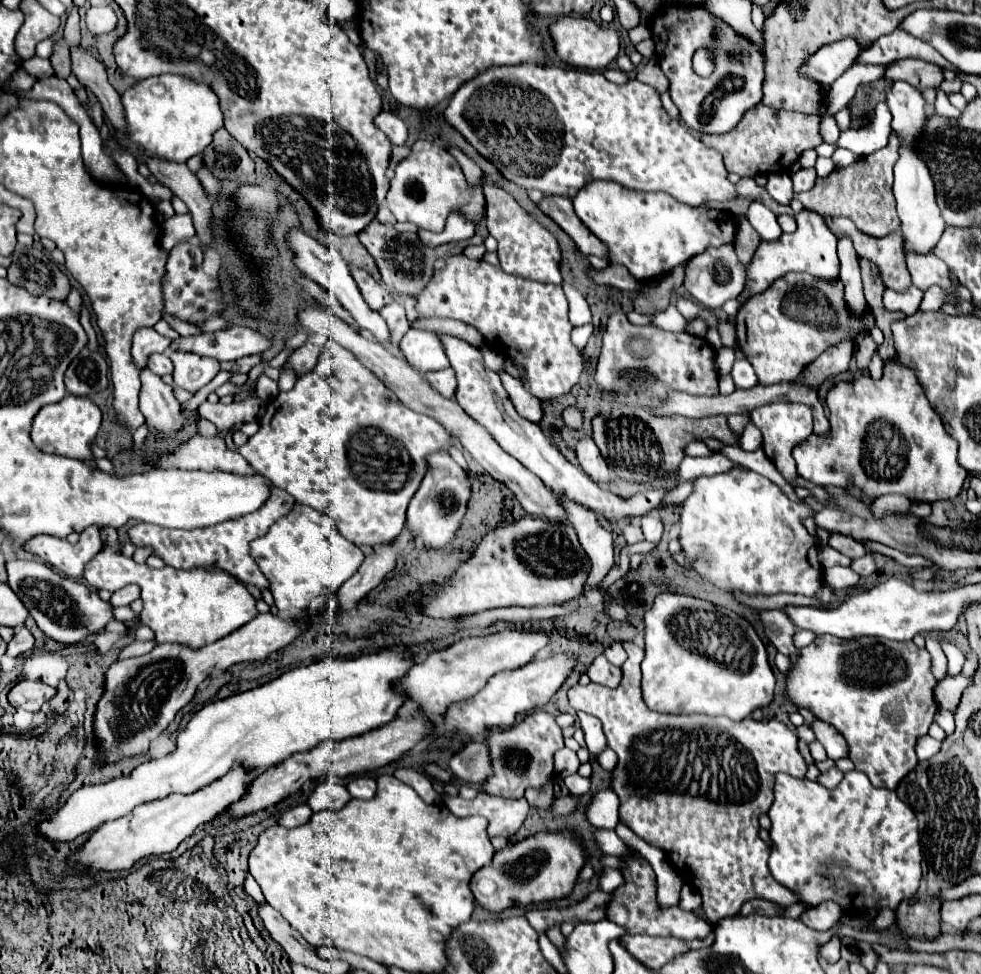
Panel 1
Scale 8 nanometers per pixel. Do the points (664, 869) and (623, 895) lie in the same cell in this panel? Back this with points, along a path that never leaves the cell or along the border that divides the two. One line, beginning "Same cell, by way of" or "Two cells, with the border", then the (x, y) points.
Two cells, with the border (629, 847), (638, 851), (653, 867), (656, 875), (657, 901), (659, 905), (661, 907), (678, 906)

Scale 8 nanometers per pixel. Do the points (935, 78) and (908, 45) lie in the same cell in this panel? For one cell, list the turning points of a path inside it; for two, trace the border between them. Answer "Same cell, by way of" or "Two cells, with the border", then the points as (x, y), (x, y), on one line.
Two cells, with the border (886, 66), (889, 63), (893, 63), (893, 61), (898, 61), (904, 58), (913, 58), (922, 59), (937, 64), (942, 69)

